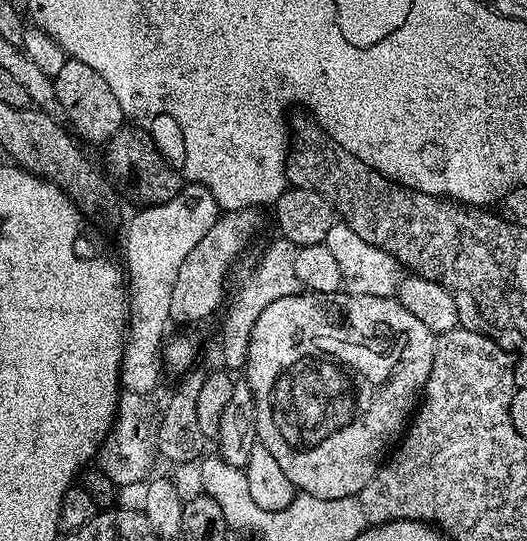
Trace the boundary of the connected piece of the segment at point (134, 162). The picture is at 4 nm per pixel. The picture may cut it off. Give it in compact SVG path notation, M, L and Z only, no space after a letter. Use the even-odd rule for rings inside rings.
M124 123L113 135L110 141L106 142L107 165L106 172L112 182L121 184L127 188L127 193L135 201L140 201L140 206L160 205L173 195L177 195L183 188L185 181L180 170L175 169L163 158L159 145L139 126L139 123ZM120 181L120 182L119 182Z

